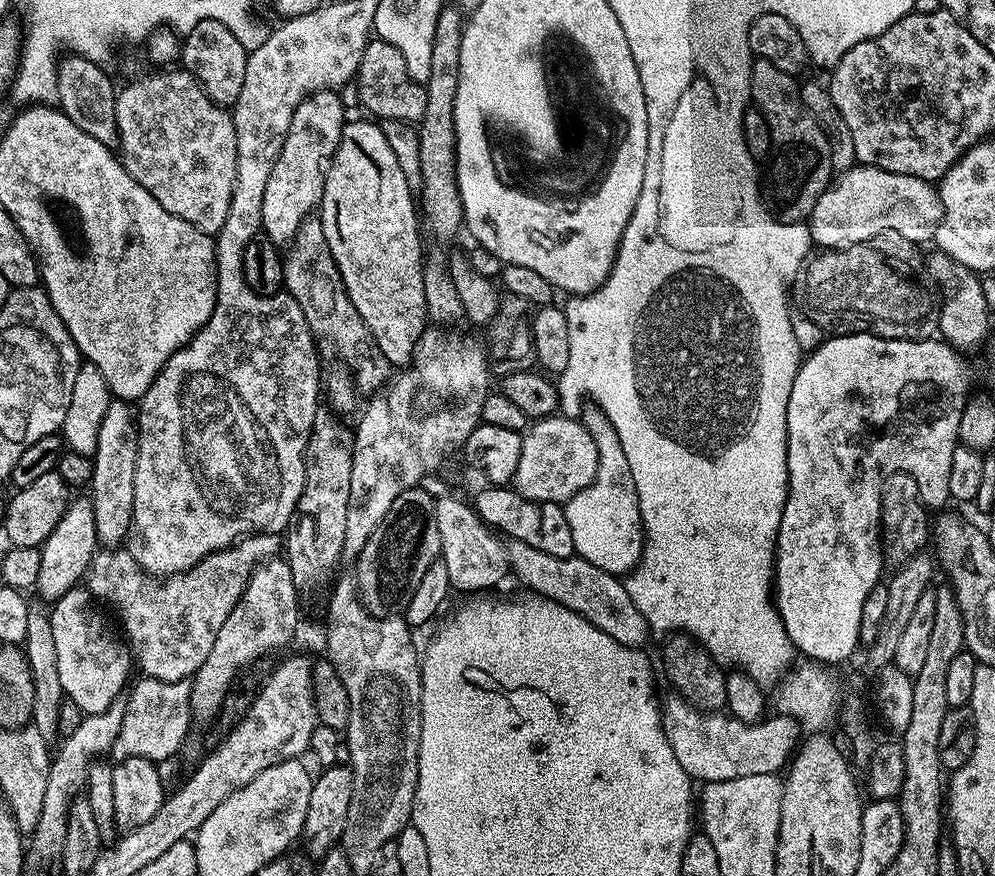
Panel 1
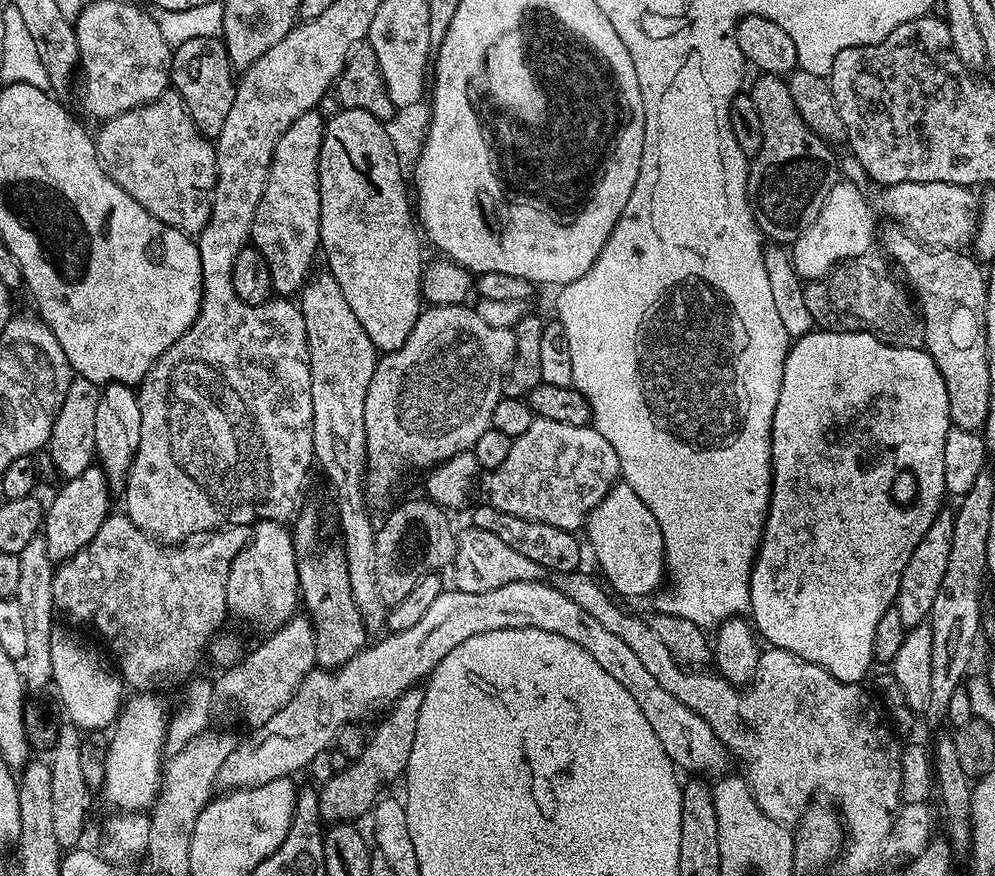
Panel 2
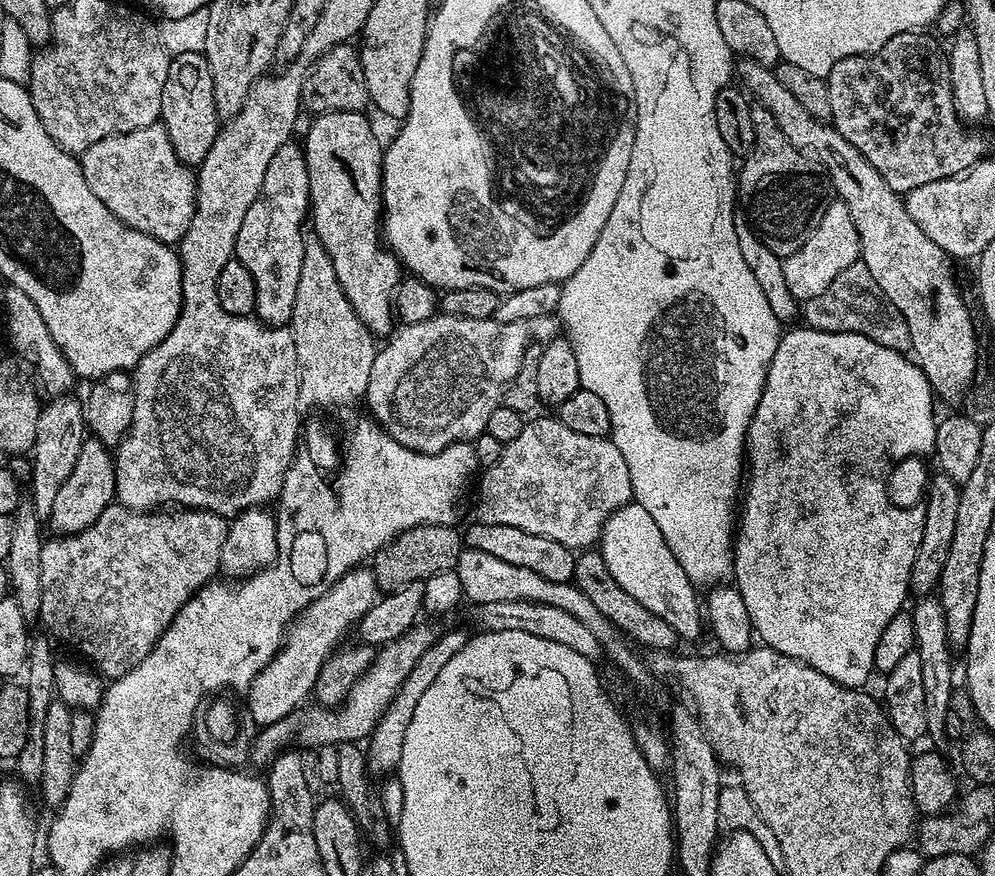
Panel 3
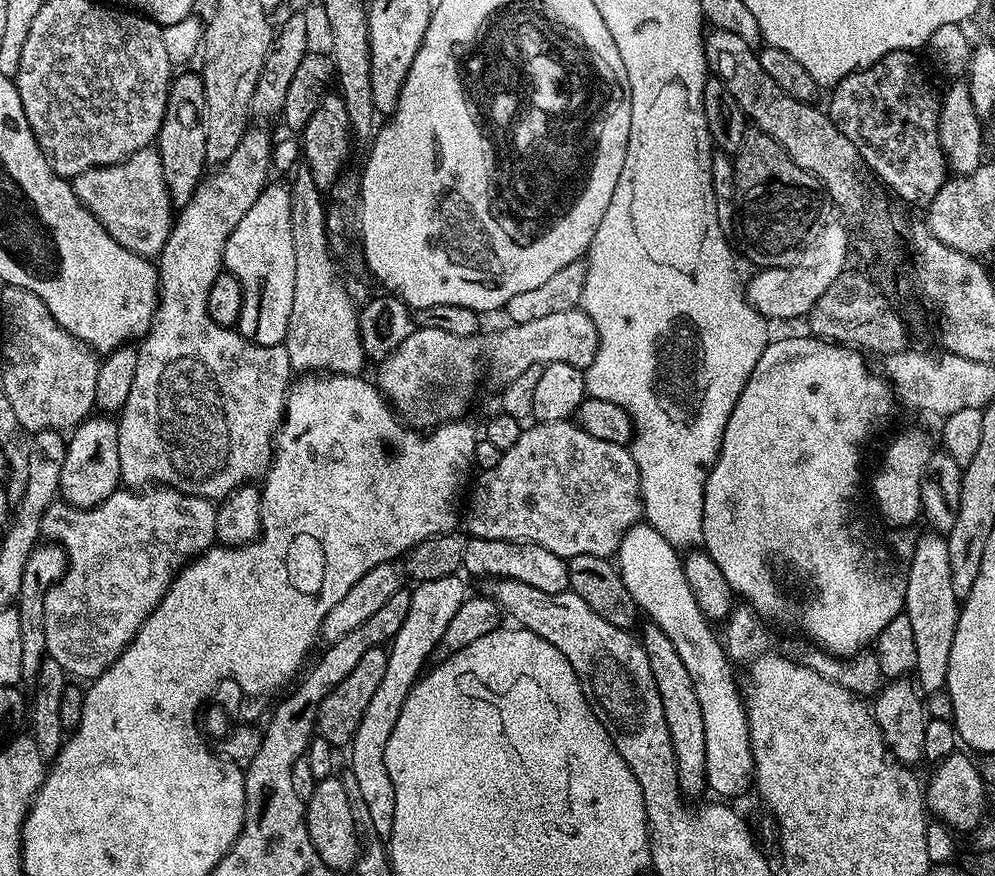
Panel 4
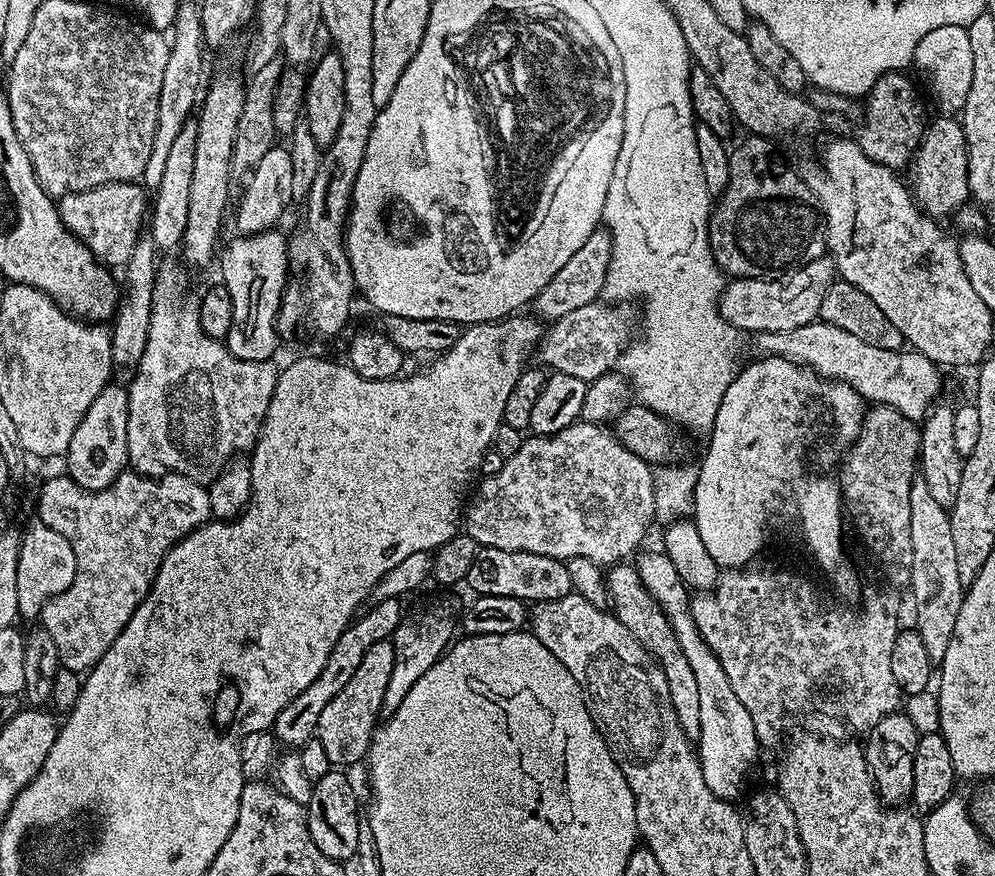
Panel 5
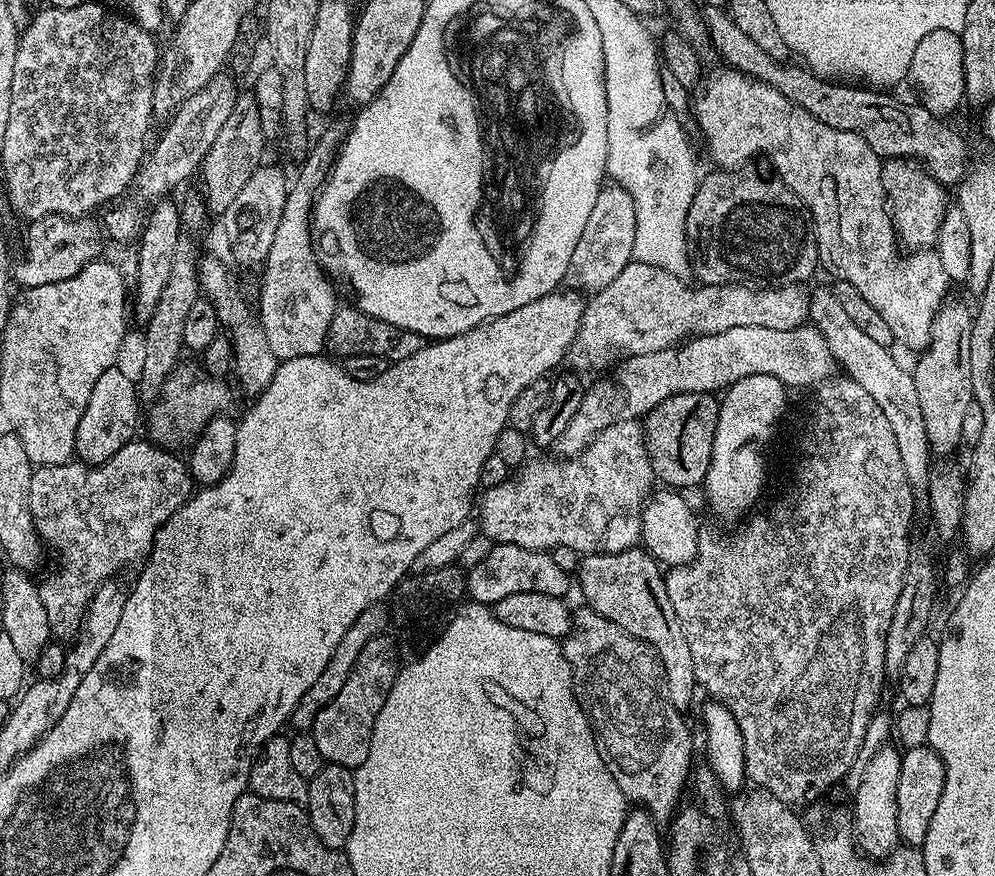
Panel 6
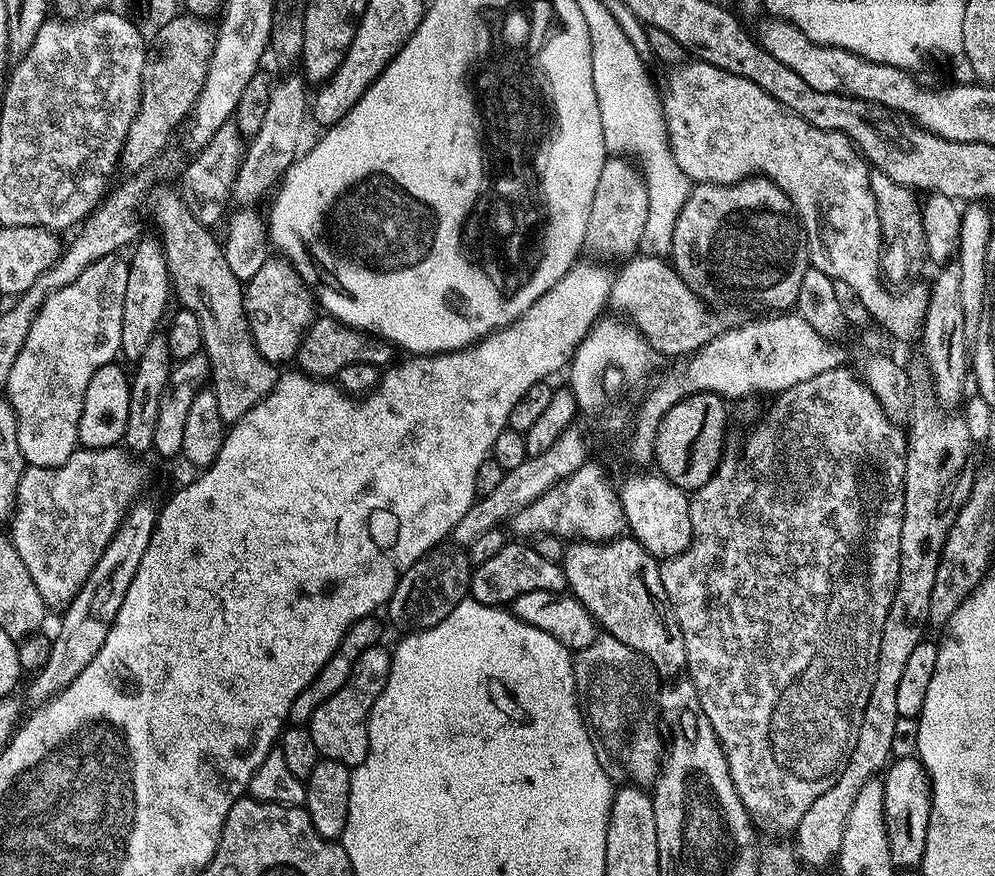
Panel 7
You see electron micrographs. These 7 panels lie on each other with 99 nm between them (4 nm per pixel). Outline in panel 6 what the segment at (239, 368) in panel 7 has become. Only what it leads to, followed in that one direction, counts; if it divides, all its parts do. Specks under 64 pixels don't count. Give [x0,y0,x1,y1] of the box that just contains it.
[198,255,278,394]

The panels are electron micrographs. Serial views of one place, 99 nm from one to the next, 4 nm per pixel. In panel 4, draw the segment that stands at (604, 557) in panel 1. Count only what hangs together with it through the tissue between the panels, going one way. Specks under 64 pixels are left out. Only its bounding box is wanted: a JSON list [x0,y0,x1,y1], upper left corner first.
[618,522,756,797]

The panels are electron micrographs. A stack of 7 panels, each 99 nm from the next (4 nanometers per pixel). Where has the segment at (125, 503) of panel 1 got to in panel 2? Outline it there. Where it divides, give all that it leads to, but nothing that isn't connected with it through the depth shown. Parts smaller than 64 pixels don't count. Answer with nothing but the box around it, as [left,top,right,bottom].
[94,384,142,493]

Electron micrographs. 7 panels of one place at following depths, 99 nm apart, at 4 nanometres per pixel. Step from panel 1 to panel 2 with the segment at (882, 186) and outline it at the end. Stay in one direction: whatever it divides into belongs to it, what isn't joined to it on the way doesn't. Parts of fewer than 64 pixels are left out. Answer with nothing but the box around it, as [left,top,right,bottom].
[790,180,978,282]

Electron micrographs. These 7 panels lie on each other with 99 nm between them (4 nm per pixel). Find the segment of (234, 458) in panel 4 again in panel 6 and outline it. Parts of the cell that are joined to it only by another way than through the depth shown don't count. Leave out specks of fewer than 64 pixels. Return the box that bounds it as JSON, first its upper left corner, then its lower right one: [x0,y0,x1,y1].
[148,363,224,450]

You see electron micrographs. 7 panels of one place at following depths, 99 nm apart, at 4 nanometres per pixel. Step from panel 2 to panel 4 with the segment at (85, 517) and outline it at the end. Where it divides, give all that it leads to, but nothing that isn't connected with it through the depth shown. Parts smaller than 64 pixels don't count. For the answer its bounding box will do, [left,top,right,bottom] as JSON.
[59,414,122,508]

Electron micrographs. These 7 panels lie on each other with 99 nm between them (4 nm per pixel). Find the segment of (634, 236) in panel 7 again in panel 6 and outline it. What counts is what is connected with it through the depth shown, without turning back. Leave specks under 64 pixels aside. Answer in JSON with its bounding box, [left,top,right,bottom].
[563,182,634,294]

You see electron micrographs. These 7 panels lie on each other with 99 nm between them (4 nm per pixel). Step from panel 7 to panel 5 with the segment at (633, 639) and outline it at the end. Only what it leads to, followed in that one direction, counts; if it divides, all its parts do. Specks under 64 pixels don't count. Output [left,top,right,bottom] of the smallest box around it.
[606,562,702,738]

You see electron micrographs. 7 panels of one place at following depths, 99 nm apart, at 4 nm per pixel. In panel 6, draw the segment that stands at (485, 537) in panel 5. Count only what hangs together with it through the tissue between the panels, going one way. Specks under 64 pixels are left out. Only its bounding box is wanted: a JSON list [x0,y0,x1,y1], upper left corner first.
[478,420,654,554]

